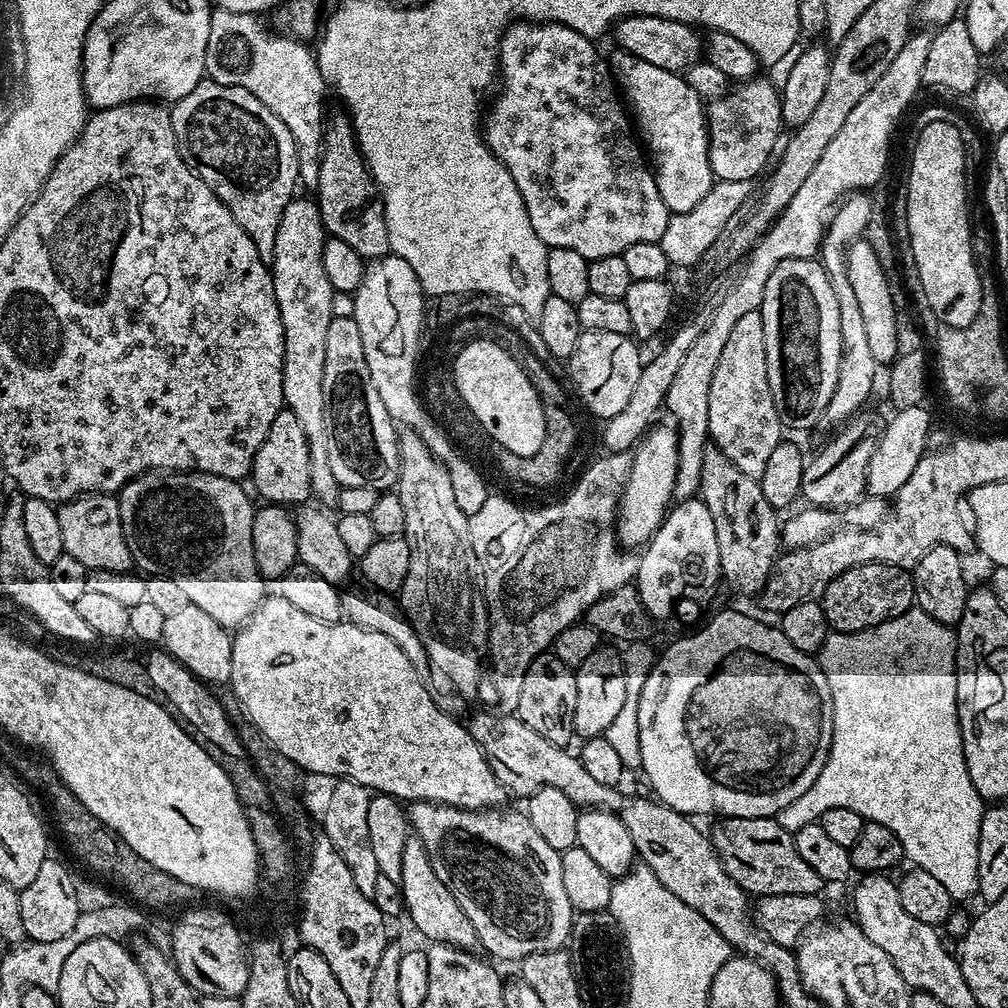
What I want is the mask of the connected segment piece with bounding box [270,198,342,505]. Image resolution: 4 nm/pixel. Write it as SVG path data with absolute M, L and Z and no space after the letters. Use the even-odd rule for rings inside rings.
M293 198L286 206L280 219L274 250L270 257L272 285L278 302L278 310L284 327L284 402L287 411L298 418L298 426L302 426L302 434L306 434L306 442L310 450L310 482L312 496L320 499L321 505L332 504L336 495L342 492L342 486L334 478L334 470L330 470L330 429L328 427L328 397L324 390L324 371L326 370L326 332L330 330L330 322L334 318L332 299L334 293L330 286L330 278L326 278L326 270L322 266L322 254L326 233L320 221L320 210L315 199L300 200Z

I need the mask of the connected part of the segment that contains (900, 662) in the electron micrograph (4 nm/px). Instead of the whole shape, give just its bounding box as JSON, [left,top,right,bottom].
[778,606,986,901]

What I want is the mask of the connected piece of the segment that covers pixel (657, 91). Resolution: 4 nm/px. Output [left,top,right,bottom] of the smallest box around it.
[618,58,714,213]

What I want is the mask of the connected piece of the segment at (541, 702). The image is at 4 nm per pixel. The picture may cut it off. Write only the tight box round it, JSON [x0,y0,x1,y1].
[515,654,578,746]

